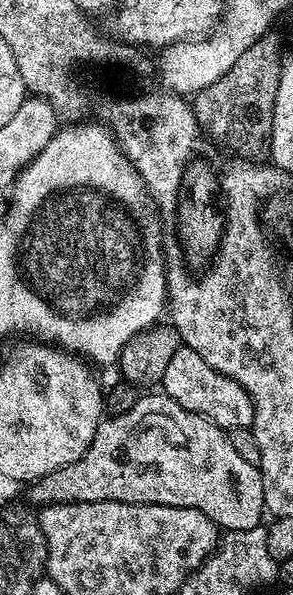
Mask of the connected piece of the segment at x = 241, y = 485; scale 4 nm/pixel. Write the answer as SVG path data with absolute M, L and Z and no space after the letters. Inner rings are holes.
M147 392L124 414L112 414L100 421L91 443L73 464L65 464L44 478L30 483L27 498L32 507L55 502L128 502L146 506L193 508L224 531L248 530L264 521L263 481L259 467L249 463L232 447L226 433L199 414L181 408L162 392Z

